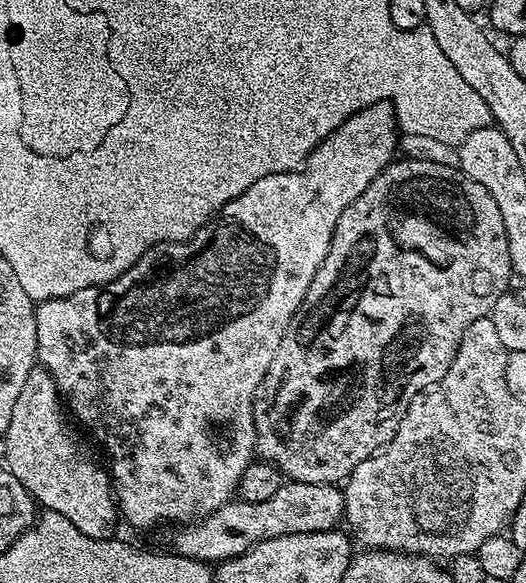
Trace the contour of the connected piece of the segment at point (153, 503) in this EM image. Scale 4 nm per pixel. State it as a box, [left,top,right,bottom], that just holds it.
[35,100,399,528]

